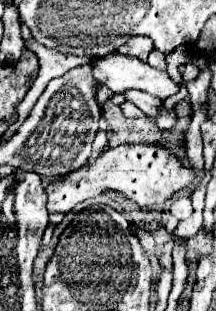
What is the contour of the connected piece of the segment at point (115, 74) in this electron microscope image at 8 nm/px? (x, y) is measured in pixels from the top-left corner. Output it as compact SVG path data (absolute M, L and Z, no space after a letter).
M117 52L103 58L95 58L91 66L93 66L93 78L99 84L109 86L115 94L135 88L163 100L167 96L177 94L179 90L179 86L169 78L167 72L155 70L147 62Z

